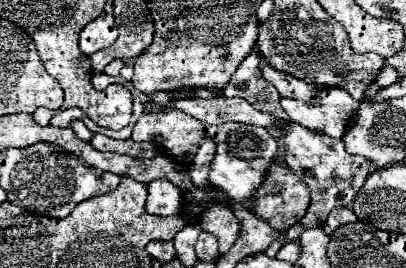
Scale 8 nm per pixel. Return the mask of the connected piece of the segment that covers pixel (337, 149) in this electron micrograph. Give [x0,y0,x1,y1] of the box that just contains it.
[284,121,370,241]

